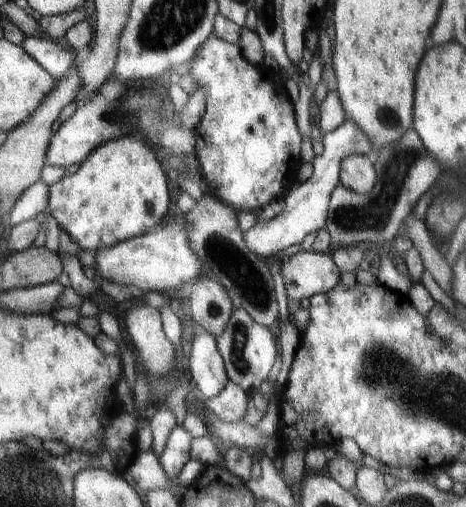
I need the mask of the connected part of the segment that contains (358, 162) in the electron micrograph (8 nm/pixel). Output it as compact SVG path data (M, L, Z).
M352 154L340 160L338 178L344 189L352 190L357 194L365 194L373 188L376 173L366 156Z

